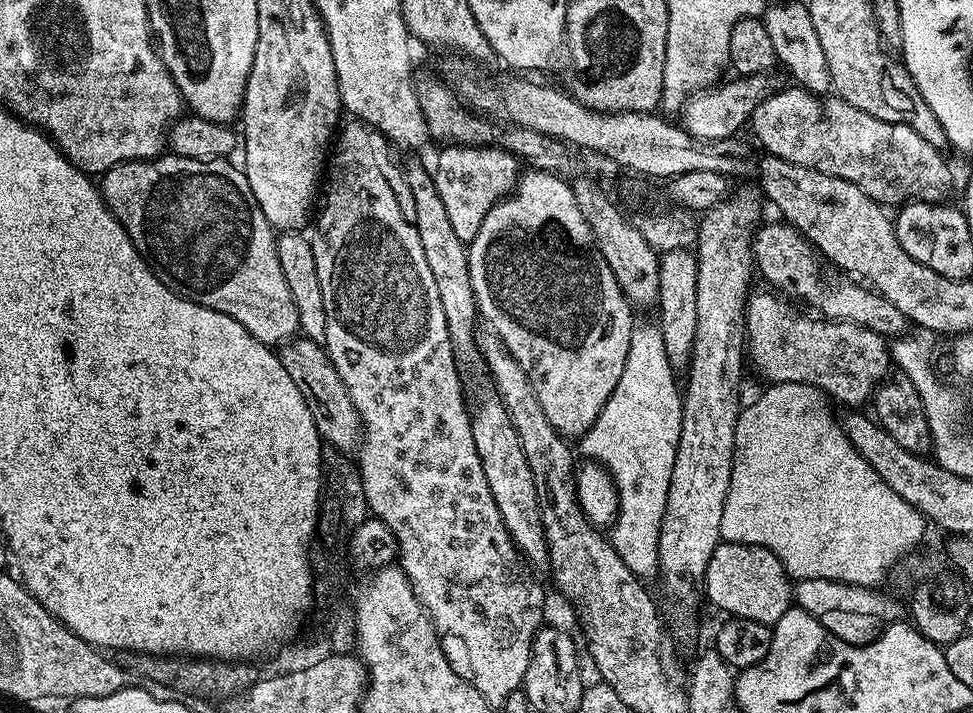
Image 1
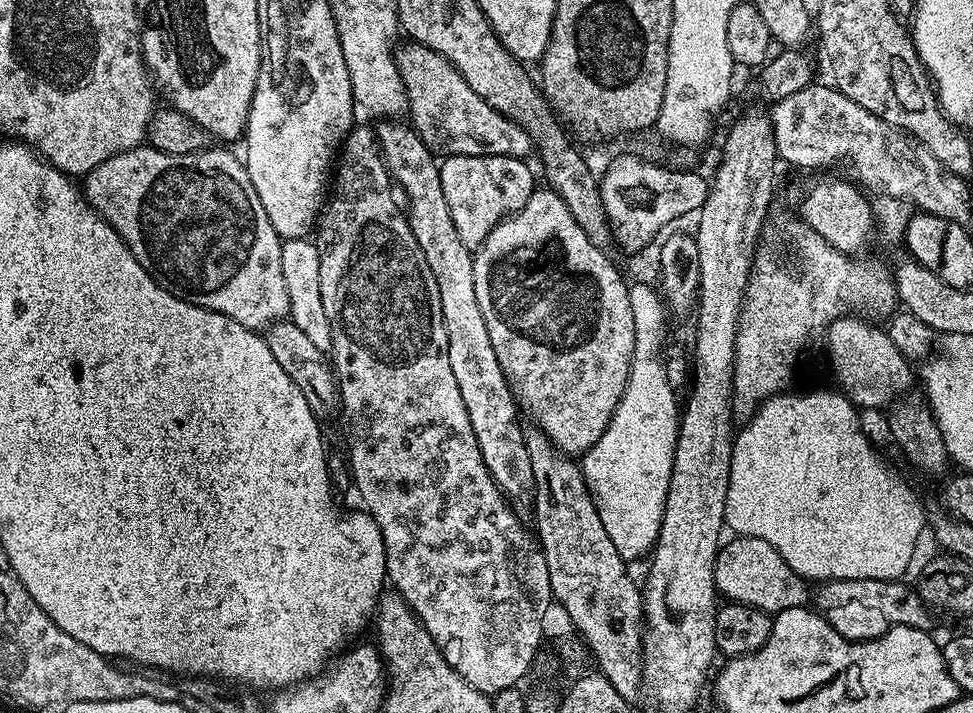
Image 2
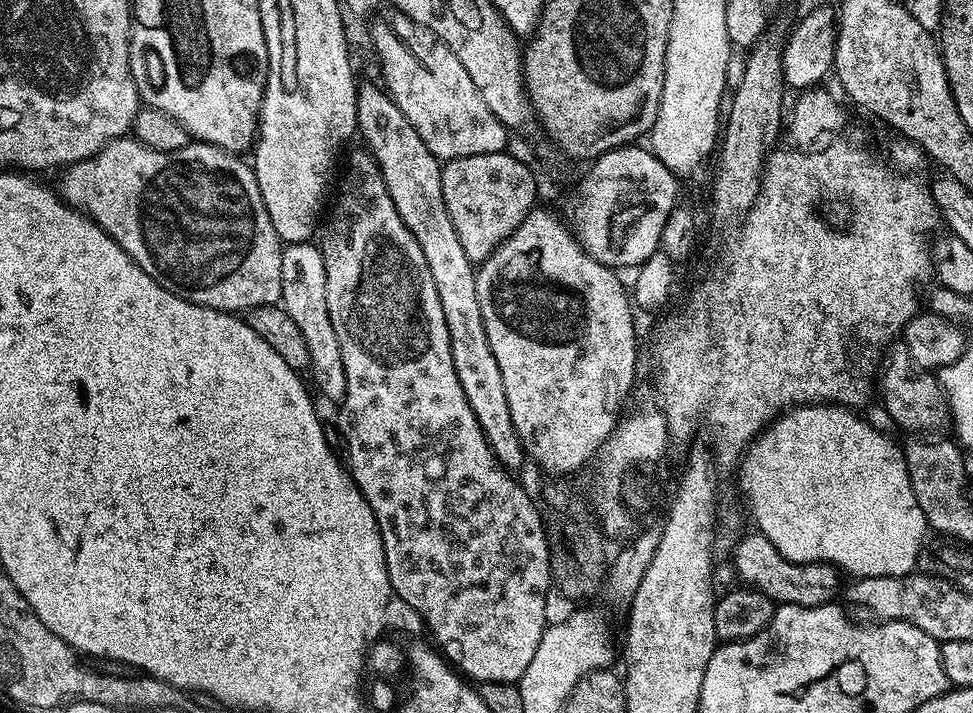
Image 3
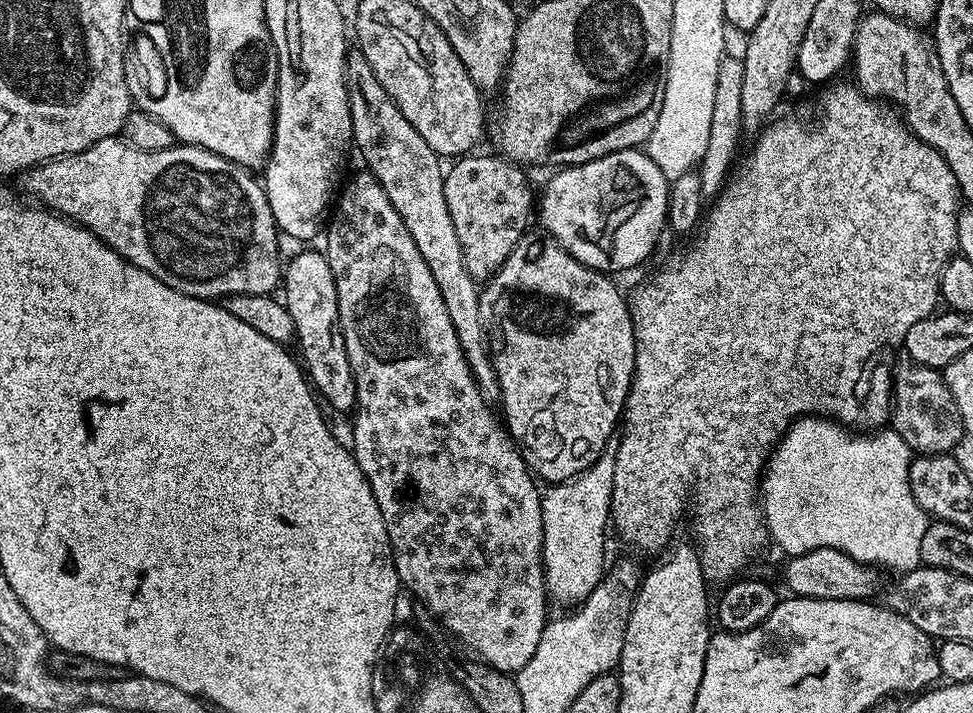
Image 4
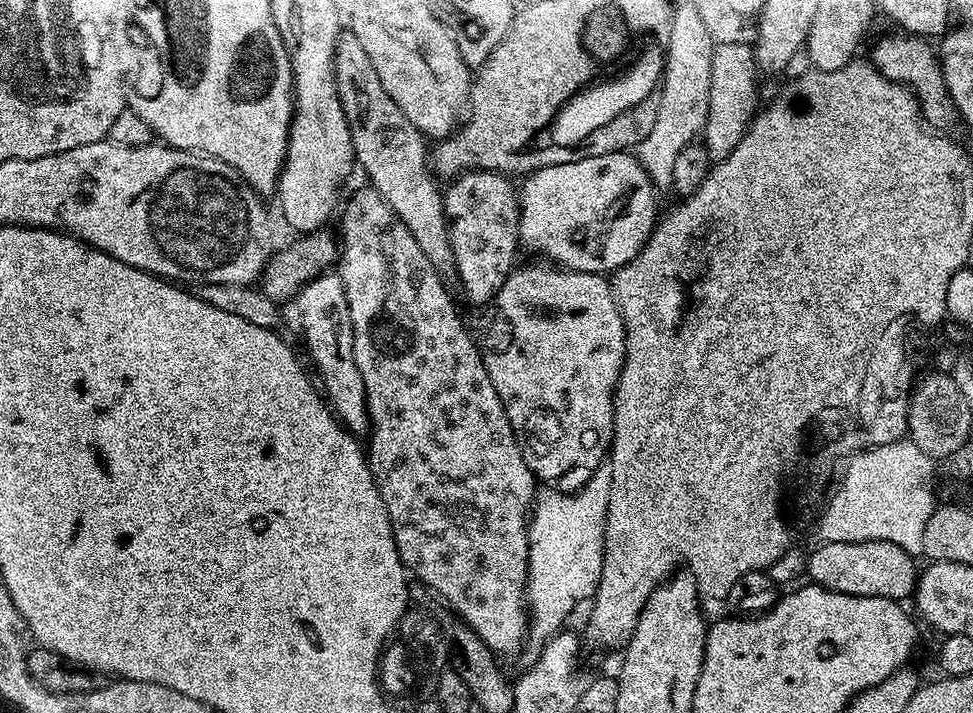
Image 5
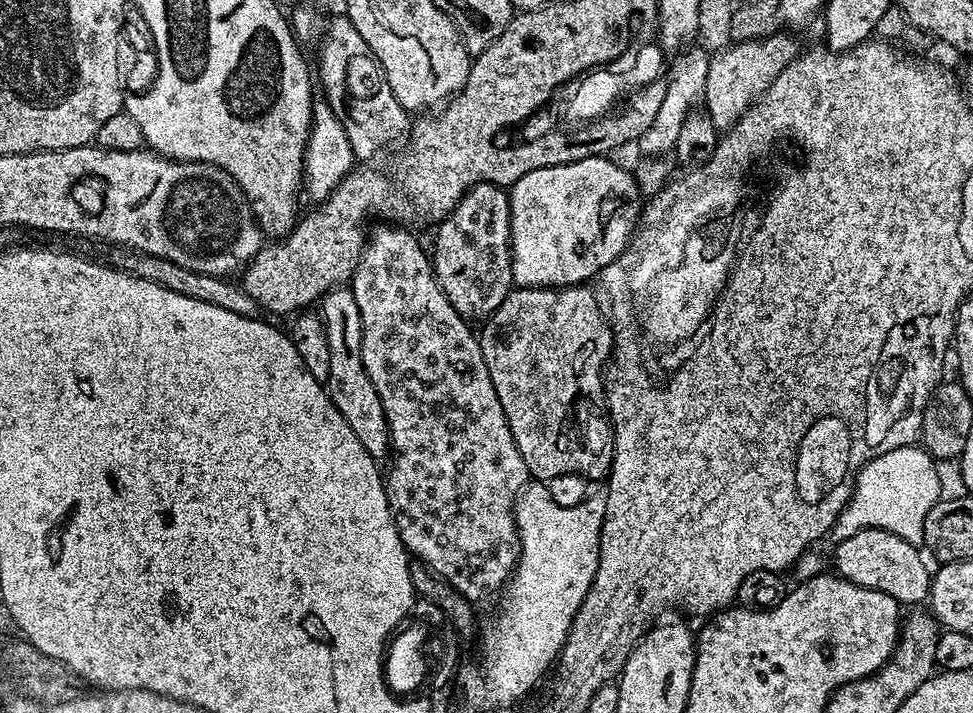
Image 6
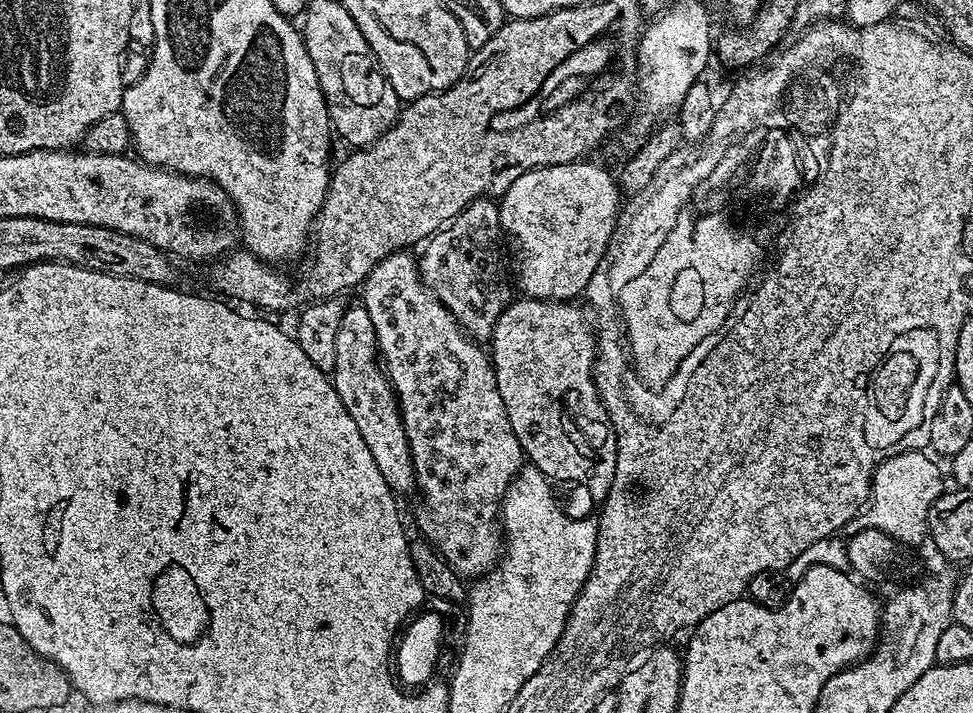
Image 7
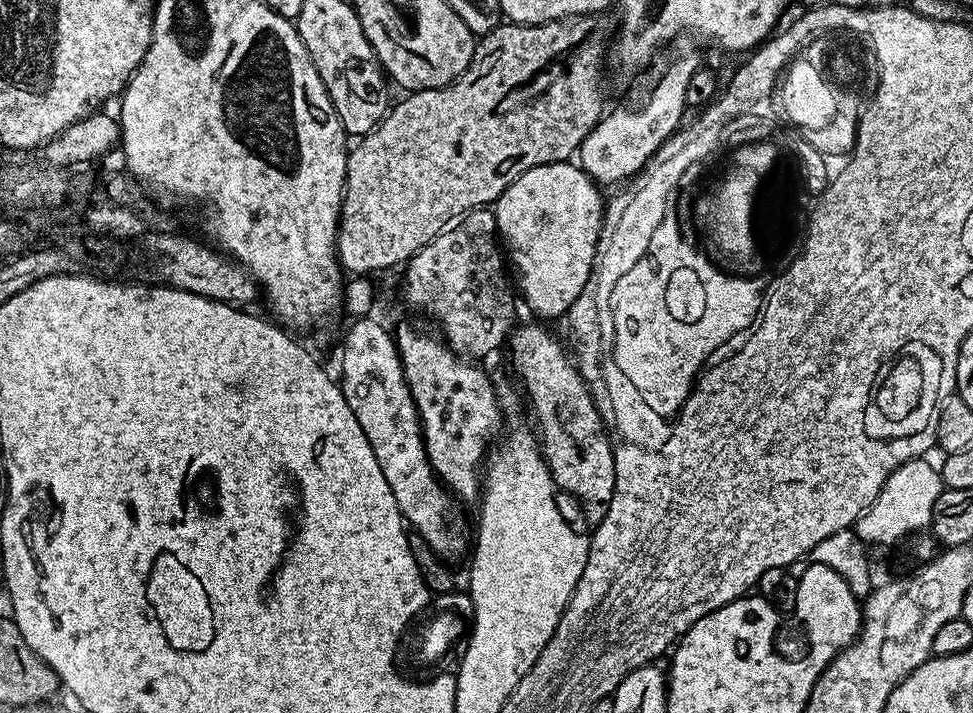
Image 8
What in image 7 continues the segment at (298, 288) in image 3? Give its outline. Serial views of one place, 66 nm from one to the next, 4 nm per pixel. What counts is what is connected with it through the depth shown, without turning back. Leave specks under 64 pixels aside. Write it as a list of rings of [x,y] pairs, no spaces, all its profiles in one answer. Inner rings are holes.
[[[363,303],[345,307],[342,324],[338,327],[337,362],[330,373],[330,379],[338,398],[342,398],[342,406],[346,406],[350,418],[358,426],[358,434],[366,441],[374,463],[382,478],[391,486],[393,492],[413,491],[416,475],[412,469],[412,455],[406,438],[404,423],[400,417],[400,404],[396,400],[396,392],[388,380],[388,374],[382,367],[382,361],[376,347],[376,331],[374,322],[370,322],[370,314],[366,314]]]

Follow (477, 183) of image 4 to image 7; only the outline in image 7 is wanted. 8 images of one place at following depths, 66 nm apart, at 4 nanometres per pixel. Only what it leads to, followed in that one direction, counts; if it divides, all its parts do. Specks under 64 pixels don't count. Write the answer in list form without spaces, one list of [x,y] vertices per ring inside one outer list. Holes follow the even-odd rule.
[[[485,198],[466,206],[451,224],[428,237],[423,245],[424,253],[418,256],[422,282],[477,342],[491,337],[498,318],[514,296],[508,289],[508,276],[500,257],[500,240],[500,205],[495,199]]]

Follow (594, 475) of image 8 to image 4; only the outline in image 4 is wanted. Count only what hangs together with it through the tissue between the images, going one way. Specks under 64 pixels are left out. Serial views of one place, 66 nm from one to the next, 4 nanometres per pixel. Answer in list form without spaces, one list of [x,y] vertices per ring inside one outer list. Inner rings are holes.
[[[532,230],[521,235],[518,246],[514,246],[514,250],[510,250],[506,262],[502,262],[500,269],[483,285],[480,293],[480,313],[484,319],[488,351],[492,354],[492,365],[500,387],[499,403],[504,404],[502,420],[506,425],[506,431],[518,445],[529,469],[541,481],[544,479],[548,480],[544,482],[563,482],[571,480],[580,472],[585,472],[604,453],[604,449],[609,447],[611,440],[608,439],[611,438],[612,431],[614,431],[613,436],[617,431],[618,421],[621,419],[624,403],[628,401],[628,391],[632,385],[632,375],[636,369],[636,339],[634,338],[629,301],[616,289],[616,284],[612,281],[615,279],[611,275],[578,262],[557,240],[535,231]]]

